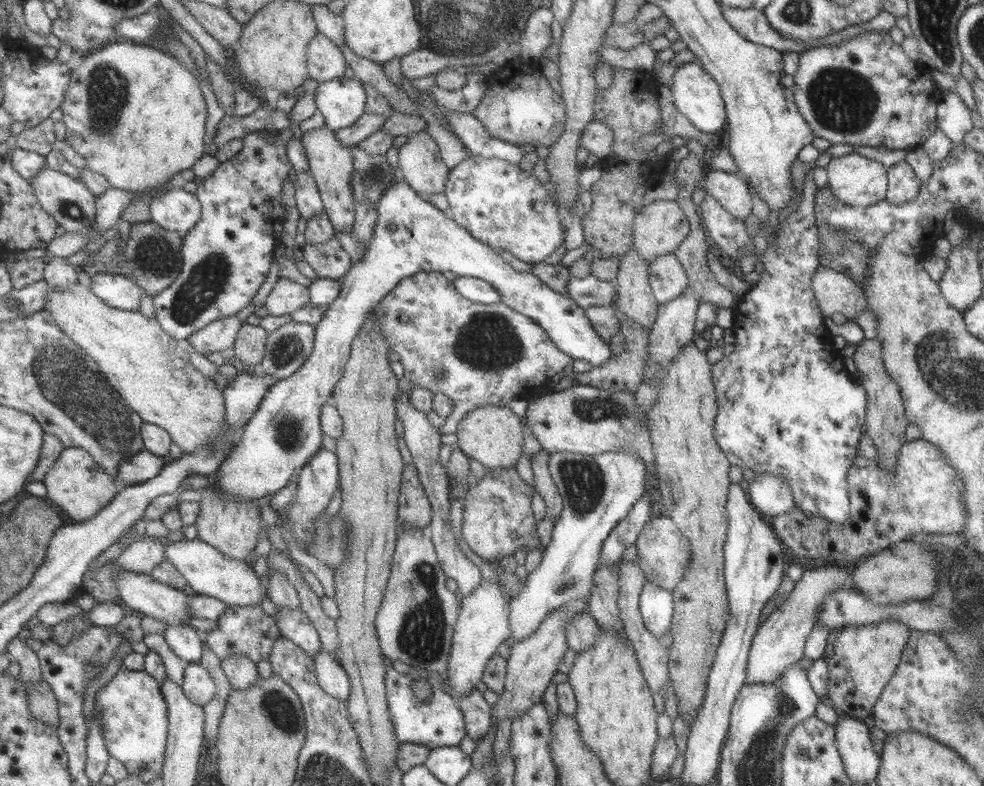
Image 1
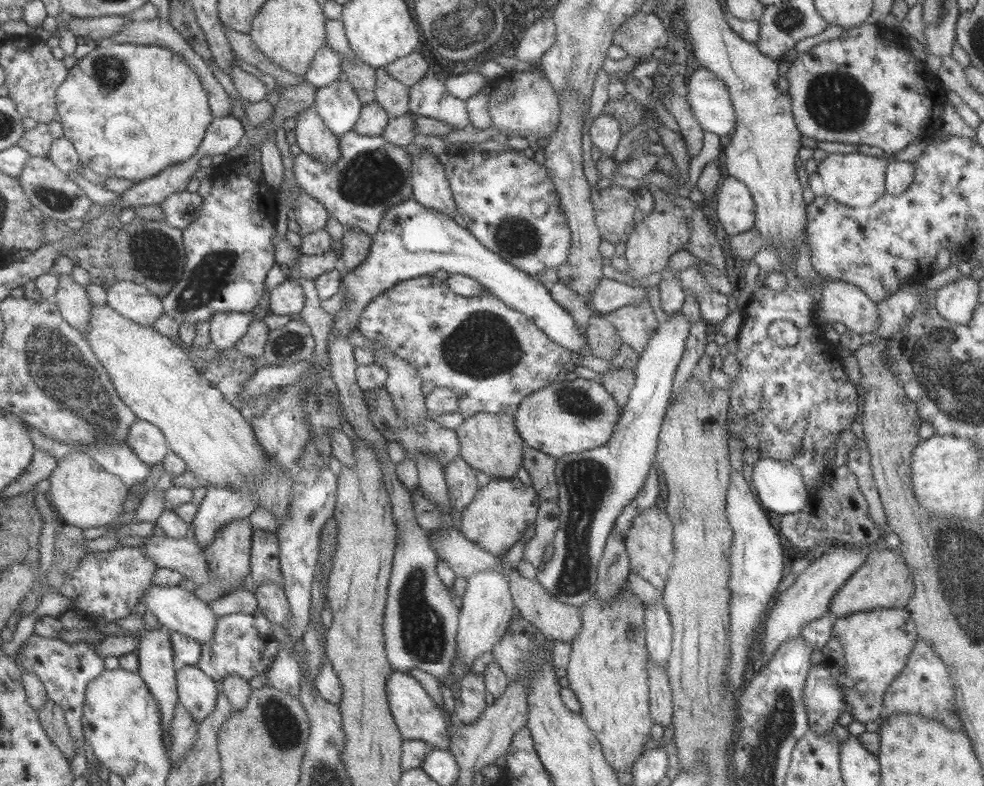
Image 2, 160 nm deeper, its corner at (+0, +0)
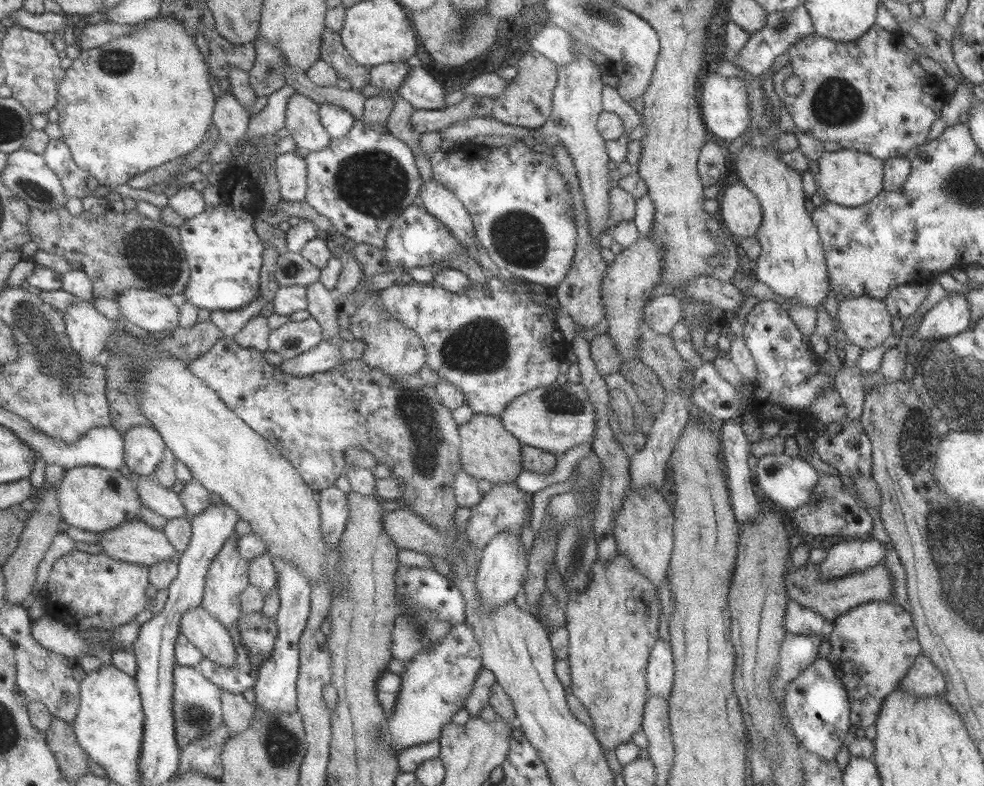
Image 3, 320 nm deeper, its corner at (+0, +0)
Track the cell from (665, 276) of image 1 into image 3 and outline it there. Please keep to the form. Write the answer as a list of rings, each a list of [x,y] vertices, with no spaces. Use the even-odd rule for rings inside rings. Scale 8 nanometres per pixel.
[[[665,296],[647,302],[642,320],[655,334],[669,335],[677,322],[682,320],[682,306],[679,298]]]

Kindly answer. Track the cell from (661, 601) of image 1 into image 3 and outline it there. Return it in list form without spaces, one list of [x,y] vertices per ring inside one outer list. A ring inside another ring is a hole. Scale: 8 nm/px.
[[[657,639],[647,661],[645,682],[646,696],[658,696],[668,700],[672,693],[671,687],[674,679],[674,664],[672,650],[663,641]]]

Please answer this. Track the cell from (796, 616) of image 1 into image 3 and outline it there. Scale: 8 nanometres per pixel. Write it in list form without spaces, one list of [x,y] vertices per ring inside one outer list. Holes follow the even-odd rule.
[[[872,538],[845,539],[832,545],[828,555],[818,563],[818,579],[824,581],[855,574],[882,563],[888,553],[888,545],[890,542],[881,543]]]

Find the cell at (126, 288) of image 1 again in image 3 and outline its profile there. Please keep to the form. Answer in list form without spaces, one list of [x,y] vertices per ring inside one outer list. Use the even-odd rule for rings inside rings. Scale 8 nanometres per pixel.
[[[129,288],[116,302],[123,318],[150,333],[173,330],[178,324],[178,300],[157,291]]]

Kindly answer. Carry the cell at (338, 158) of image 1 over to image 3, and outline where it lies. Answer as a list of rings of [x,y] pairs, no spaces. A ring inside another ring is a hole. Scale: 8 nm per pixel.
[[[293,92],[285,105],[284,117],[284,127],[288,136],[295,141],[296,148],[303,153],[329,146],[331,139],[321,126],[318,104],[310,98]]]

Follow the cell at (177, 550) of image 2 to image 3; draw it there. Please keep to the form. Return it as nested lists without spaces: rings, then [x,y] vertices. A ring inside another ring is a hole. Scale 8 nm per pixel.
[[[143,521],[126,522],[100,532],[100,539],[95,543],[103,554],[119,562],[149,566],[179,556],[164,531],[153,529]]]

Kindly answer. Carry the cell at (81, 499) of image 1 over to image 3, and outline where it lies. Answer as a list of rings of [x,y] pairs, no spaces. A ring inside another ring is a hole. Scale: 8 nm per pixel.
[[[79,466],[67,469],[64,477],[58,483],[58,495],[61,501],[62,517],[69,525],[87,532],[105,532],[115,529],[135,518],[139,510],[136,490],[131,482],[113,470],[105,470],[95,466]]]

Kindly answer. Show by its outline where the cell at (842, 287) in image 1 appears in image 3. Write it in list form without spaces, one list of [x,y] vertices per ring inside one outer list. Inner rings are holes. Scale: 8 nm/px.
[[[867,295],[838,300],[836,324],[840,326],[839,329],[845,334],[847,342],[859,347],[861,351],[875,348],[882,344],[888,336],[891,336],[891,320],[892,316],[887,312],[882,300]]]

